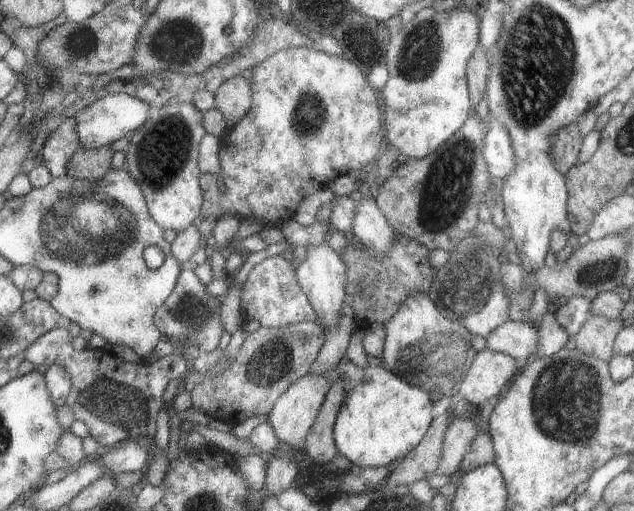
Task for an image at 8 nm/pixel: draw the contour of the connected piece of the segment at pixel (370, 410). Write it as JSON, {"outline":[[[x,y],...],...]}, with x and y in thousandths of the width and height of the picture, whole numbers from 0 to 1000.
{"outline":[[[555,706],[543,714],[543,746],[549,753],[549,777],[533,812],[527,859],[533,867],[536,894],[574,918],[603,918],[618,902],[634,902],[672,851],[678,820],[675,769],[644,742],[634,742],[609,718],[568,722]]]}

